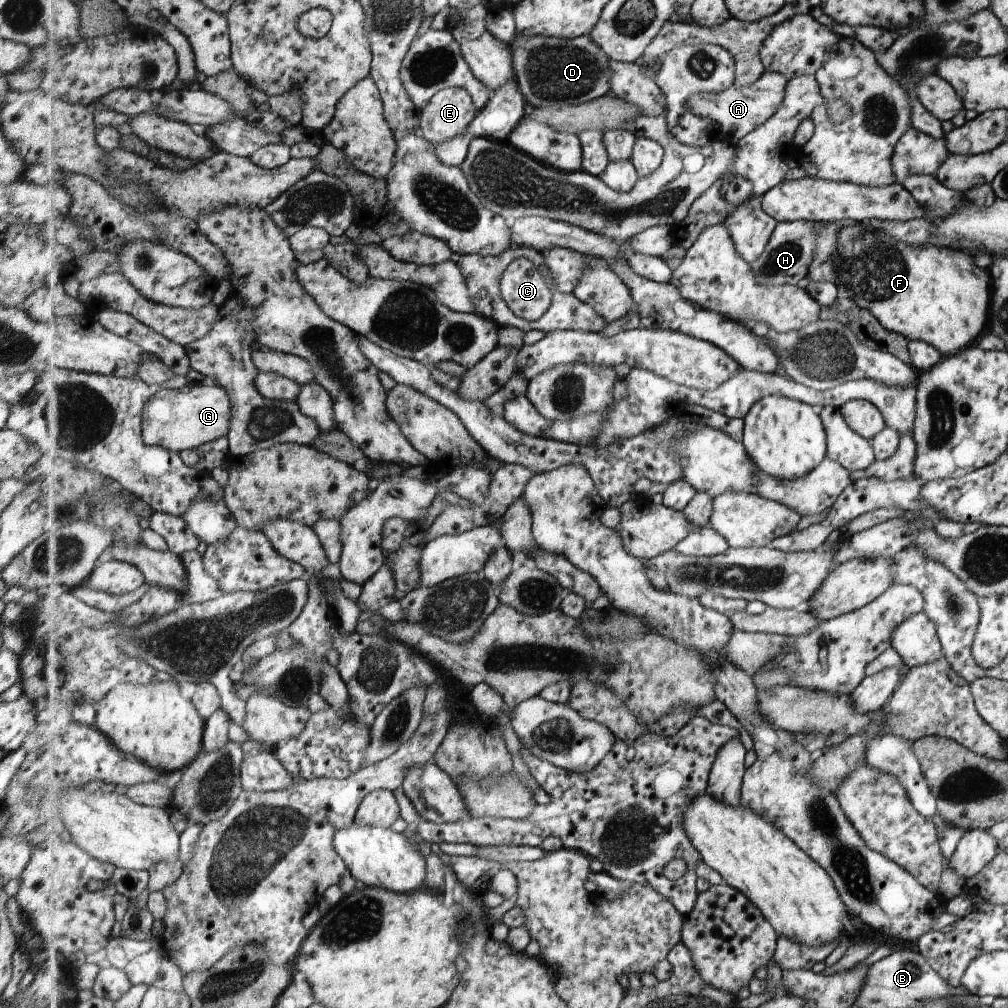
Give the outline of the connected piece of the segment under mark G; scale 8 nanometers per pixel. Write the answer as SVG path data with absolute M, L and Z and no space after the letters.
M182 382L177 388L156 389L143 410L143 435L147 445L161 446L177 453L228 436L233 424L233 402L224 387Z

